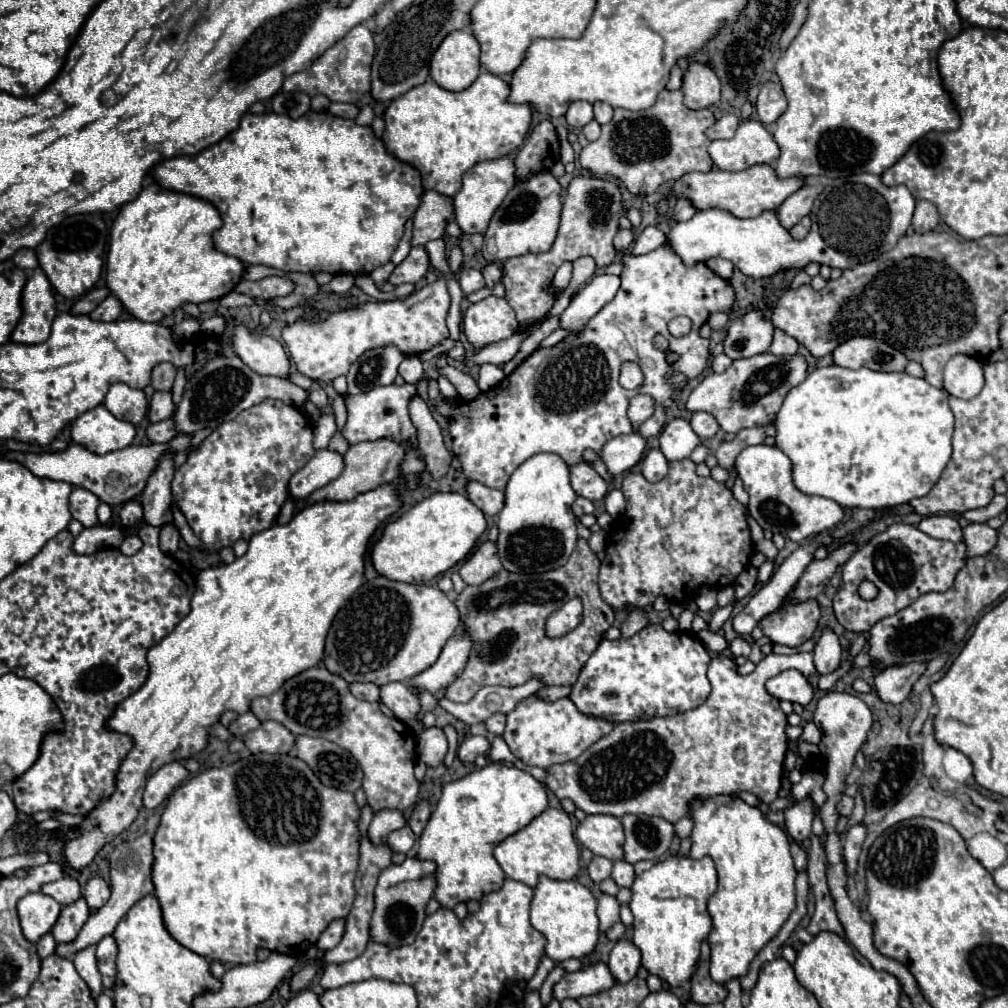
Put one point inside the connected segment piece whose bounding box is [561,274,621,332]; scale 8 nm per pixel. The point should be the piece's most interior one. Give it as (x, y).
(602, 288)

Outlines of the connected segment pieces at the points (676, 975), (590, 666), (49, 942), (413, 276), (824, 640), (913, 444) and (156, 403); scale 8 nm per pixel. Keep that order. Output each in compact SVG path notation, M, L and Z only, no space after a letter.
M671 856L663 862L657 862L651 870L645 870L641 876L635 878L631 886L633 898L631 898L631 912L635 916L633 922L633 944L641 950L641 966L647 968L649 974L659 976L665 980L671 988L677 988L681 982L687 982L699 962L699 946L701 940L707 938L711 930L711 914L707 912L707 900L717 892L717 870L711 858L703 860L691 860L687 856Z
M649 624L639 630L631 638L607 640L603 638L597 650L581 668L581 678L573 684L569 698L577 706L577 710L585 716L597 716L609 720L613 724L621 724L625 720L647 720L655 716L675 716L679 712L693 710L701 706L711 692L707 680L709 652L703 642L691 632L667 632L661 624Z
M45 934L45 938L41 938L41 942L37 942L35 946L37 946L39 958L43 960L43 958L47 958L49 954L53 954L53 950L55 950L55 938L53 938L51 934Z
M417 246L417 248L411 248L411 252L407 254L407 258L395 266L393 274L389 276L389 282L399 286L403 282L413 282L417 284L425 272L427 272L427 266L429 266L429 256L427 256L427 250L423 246Z
M831 626L823 628L821 638L813 650L813 660L819 674L829 674L841 664L841 644Z
M827 366L813 370L805 382L791 388L775 420L775 442L793 464L793 482L805 494L835 500L845 508L897 506L925 496L939 480L951 458L953 414L947 404L949 394L921 378L905 372L885 374L869 368L849 370Z
M155 392L151 402L149 402L149 424L161 422L165 418L169 418L173 414L173 402L171 402L171 394L167 392Z

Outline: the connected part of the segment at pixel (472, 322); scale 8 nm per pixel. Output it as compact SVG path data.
M489 296L471 304L463 314L463 332L475 348L509 338L517 326L519 322L515 320L515 312L505 298Z

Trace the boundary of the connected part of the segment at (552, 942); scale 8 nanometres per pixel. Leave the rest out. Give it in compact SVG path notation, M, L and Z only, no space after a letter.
M539 876L539 884L535 886L531 900L531 926L547 938L545 954L551 960L563 962L569 958L585 958L595 950L599 938L599 920L595 908L597 900L593 898L591 890L577 880L561 882Z

